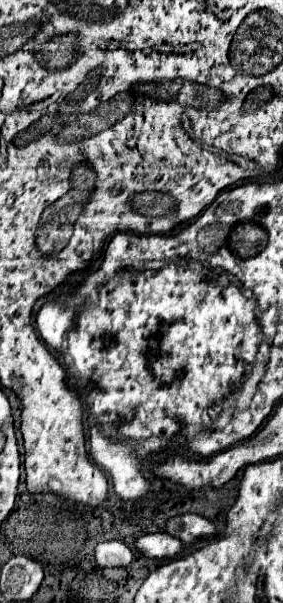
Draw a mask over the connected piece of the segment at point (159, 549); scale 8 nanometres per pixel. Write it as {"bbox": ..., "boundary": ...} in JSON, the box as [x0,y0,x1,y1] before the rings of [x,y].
{"bbox":[135,532,183,558],"boundary":[[[157,532],[157,534],[139,536],[135,540],[135,548],[147,558],[167,558],[167,556],[177,556],[183,544],[169,534]]]}

